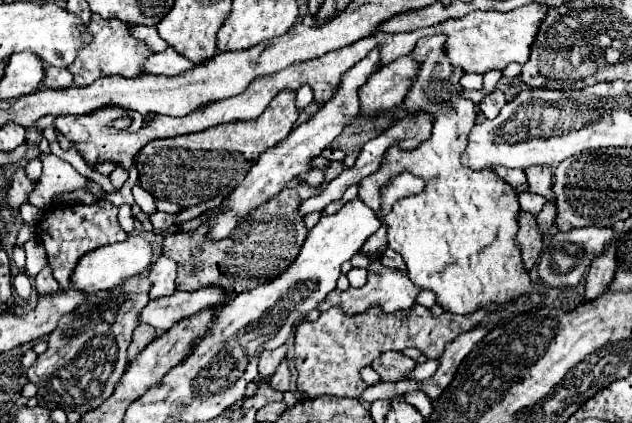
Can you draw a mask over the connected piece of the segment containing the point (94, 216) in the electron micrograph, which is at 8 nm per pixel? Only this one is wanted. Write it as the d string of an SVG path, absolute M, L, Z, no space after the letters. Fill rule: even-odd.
M99 200L99 204L93 204L93 206L77 204L77 206L61 206L61 208L53 208L45 212L41 222L37 224L37 230L49 256L49 268L53 270L53 276L59 282L61 290L71 288L71 276L81 256L85 256L87 252L99 246L127 240L127 232L121 228L117 220L117 212L119 208L105 200ZM103 204L107 204L107 210L103 208Z

